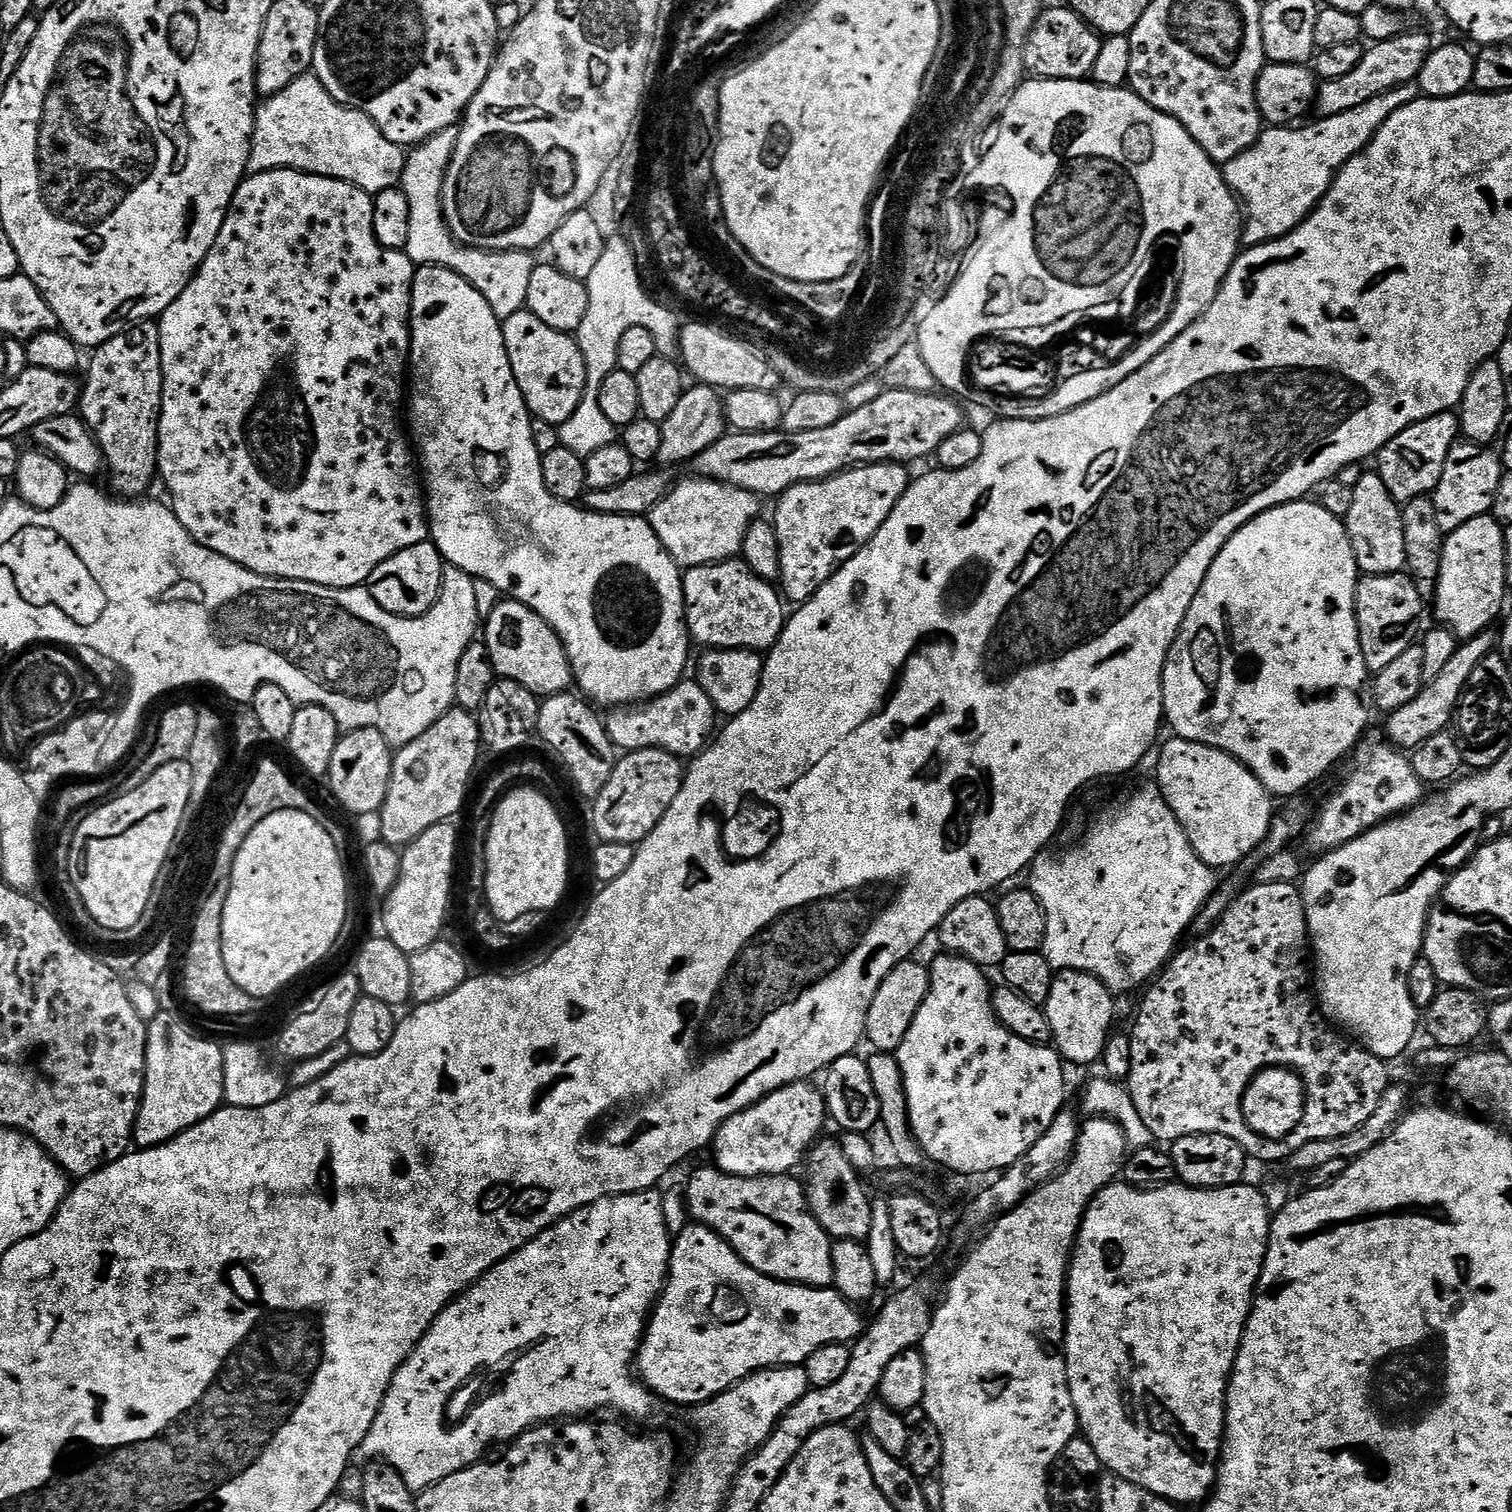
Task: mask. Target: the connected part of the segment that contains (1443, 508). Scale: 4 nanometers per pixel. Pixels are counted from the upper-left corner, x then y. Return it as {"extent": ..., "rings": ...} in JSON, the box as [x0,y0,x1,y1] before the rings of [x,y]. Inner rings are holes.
{"extent":[1431,442,1503,534],"rings":[[[1467,442],[1456,443],[1446,458],[1446,466],[1442,466],[1442,478],[1438,482],[1436,491],[1431,495],[1434,514],[1438,514],[1440,529],[1447,534],[1458,530],[1458,526],[1466,526],[1470,518],[1489,515],[1503,473],[1500,459],[1496,457],[1491,447]]]}

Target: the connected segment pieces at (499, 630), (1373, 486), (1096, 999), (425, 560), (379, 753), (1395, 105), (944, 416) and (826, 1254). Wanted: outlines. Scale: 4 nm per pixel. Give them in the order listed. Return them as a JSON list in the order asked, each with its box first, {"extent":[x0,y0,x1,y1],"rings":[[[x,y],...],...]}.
[{"extent":[482,598,574,698],"rings":[[[511,598],[501,601],[501,604],[493,606],[489,616],[487,613],[482,628],[482,639],[490,650],[497,677],[520,683],[537,698],[557,696],[560,692],[569,691],[574,684],[572,667],[558,634],[522,601]]]},{"extent":[1346,471,1406,576],"rings":[[[1365,471],[1354,487],[1354,502],[1346,518],[1350,546],[1354,550],[1356,567],[1363,575],[1381,576],[1405,571],[1406,534],[1402,534],[1401,505],[1386,490],[1386,482],[1375,471]]]},{"extent":[1042,971,1116,1065],"rings":[[[1057,971],[1053,975],[1050,998],[1042,1007],[1050,1022],[1051,1043],[1069,1065],[1095,1065],[1099,1061],[1114,1031],[1112,1019],[1116,1016],[1116,1004],[1112,1000],[1115,1000],[1112,991],[1088,972]]]},{"extent":[366,542,446,616],"rings":[[[425,542],[410,546],[382,562],[374,574],[370,574],[366,585],[370,598],[395,616],[421,616],[434,606],[440,596],[440,587],[444,585],[446,561],[436,549],[436,545]]]},{"extent":[326,728,393,816],"rings":[[[376,728],[344,732],[334,746],[334,758],[330,758],[330,770],[326,777],[326,783],[332,787],[337,802],[356,816],[379,813],[390,786],[393,755],[392,745],[386,742],[386,738],[382,738],[382,734],[378,734]]]},{"extent":[1223,83,1418,245],"rings":[[[1415,83],[1404,84],[1384,94],[1378,94],[1378,98],[1370,98],[1370,102],[1362,102],[1362,106],[1354,106],[1354,110],[1346,110],[1346,114],[1334,114],[1323,118],[1313,119],[1313,124],[1305,128],[1300,126],[1268,126],[1261,131],[1260,139],[1250,150],[1238,154],[1229,164],[1223,165],[1224,181],[1228,188],[1236,195],[1236,199],[1242,205],[1242,211],[1246,217],[1244,221],[1245,245],[1265,244],[1267,240],[1277,240],[1290,230],[1294,230],[1312,211],[1320,204],[1320,199],[1330,190],[1332,179],[1340,173],[1340,167],[1354,154],[1358,154],[1374,138],[1378,126],[1394,110],[1406,106],[1406,102],[1417,99],[1418,88]]]},{"extent":[694,389,965,498],"rings":[[[906,389],[884,390],[881,396],[860,404],[856,409],[845,411],[834,426],[823,430],[802,430],[801,432],[732,432],[726,434],[714,446],[702,450],[694,461],[695,475],[709,480],[720,480],[735,488],[752,492],[757,498],[779,497],[787,488],[805,484],[811,480],[824,480],[836,476],[848,468],[858,468],[861,464],[887,464],[889,462],[909,462],[931,457],[958,429],[965,427],[964,412],[955,399],[947,395],[938,396],[935,391],[926,393],[908,392]]]},{"extent":[688,1166,834,1288],"rings":[[[709,1166],[709,1168],[700,1168],[688,1180],[688,1212],[693,1221],[698,1224],[705,1224],[710,1230],[717,1232],[741,1258],[748,1263],[754,1270],[766,1274],[775,1280],[783,1280],[785,1284],[804,1284],[808,1288],[830,1288],[833,1287],[834,1262],[832,1261],[833,1241],[830,1239],[824,1227],[812,1217],[808,1211],[808,1198],[806,1188],[803,1183],[795,1180],[795,1175],[785,1174],[783,1176],[735,1176],[726,1174],[720,1168]]]}]

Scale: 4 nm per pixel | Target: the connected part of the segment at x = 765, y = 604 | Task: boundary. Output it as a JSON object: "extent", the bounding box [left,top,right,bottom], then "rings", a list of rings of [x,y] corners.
{"extent":[683,558,786,654],"rings":[[[733,558],[731,560],[723,560],[717,564],[703,564],[702,566],[694,566],[693,568],[687,569],[683,573],[684,577],[684,622],[688,626],[689,637],[693,641],[696,640],[705,649],[710,648],[749,648],[752,652],[758,652],[761,654],[767,653],[769,648],[772,648],[778,642],[778,638],[782,634],[784,629],[784,621],[786,619],[786,607],[785,601],[782,599],[781,593],[777,591],[775,587],[769,581],[763,580],[758,574],[754,574],[754,570],[750,570],[750,566],[745,564],[743,559]]]}

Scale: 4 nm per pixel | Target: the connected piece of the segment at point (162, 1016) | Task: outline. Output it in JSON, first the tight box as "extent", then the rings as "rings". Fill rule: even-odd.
{"extent":[132,1012,225,1149],"rings":[[[160,1012],[147,1025],[144,1093],[132,1131],[137,1149],[170,1142],[225,1103],[223,1047],[204,1036],[195,1036],[176,1012]]]}

